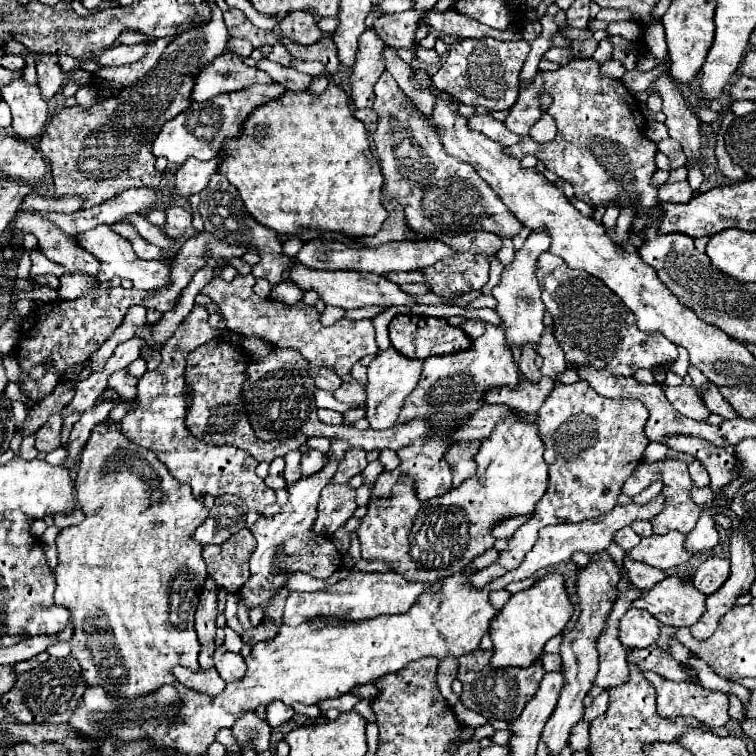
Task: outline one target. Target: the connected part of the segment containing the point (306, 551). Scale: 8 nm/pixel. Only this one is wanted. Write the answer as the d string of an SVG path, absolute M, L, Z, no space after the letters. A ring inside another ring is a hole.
M338 439L332 441L329 451L332 459L324 465L324 469L314 473L314 475L304 475L296 483L292 483L288 487L290 499L288 499L286 505L282 505L280 513L276 513L274 517L260 517L250 527L258 545L256 545L256 551L252 553L252 557L250 557L250 579L248 579L248 583L244 583L244 587L238 593L238 601L242 601L248 609L266 607L268 601L274 597L274 591L282 587L278 585L286 583L283 582L286 573L302 571L302 573L308 573L312 577L326 579L342 565L340 553L334 547L334 543L330 541L330 537L324 539L324 535L316 535L312 531L312 525L316 521L316 505L318 505L320 491L324 489L324 485L328 485L328 481L336 473L336 463L340 463L340 459L344 459L348 449L350 449L350 443L344 443L344 441ZM274 531L278 531L278 553L276 553L276 547L274 547Z

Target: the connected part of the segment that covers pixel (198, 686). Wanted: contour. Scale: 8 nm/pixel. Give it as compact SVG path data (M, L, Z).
M212 667L208 671L204 669L198 669L196 673L192 671L186 671L186 669L174 669L174 675L180 683L184 683L186 687L190 689L196 689L196 691L202 691L202 693L208 693L208 695L218 695L224 691L224 681L220 679L218 671Z

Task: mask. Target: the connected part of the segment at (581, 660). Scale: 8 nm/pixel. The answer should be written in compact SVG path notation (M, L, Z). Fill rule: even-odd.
M598 551L596 555L590 555L590 563L584 569L580 569L580 573L578 573L580 617L578 617L574 629L564 635L564 641L560 645L560 655L564 661L564 665L562 665L564 687L560 691L556 711L550 715L550 719L542 731L542 741L548 745L552 755L560 753L560 749L570 739L570 729L584 717L584 697L588 695L590 687L594 685L594 679L598 673L596 643L598 643L598 637L602 635L602 631L606 629L606 619L618 597L618 583L620 583L620 569L606 551Z

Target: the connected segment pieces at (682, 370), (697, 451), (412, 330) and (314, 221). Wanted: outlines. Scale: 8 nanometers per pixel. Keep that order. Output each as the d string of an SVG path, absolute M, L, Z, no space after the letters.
M677 346L678 349L678 359L674 361L674 365L672 365L672 369L670 371L674 371L674 373L678 373L678 375L686 375L688 373L688 351L686 349L682 349L682 347Z
M672 435L664 443L674 451L690 453L708 469L712 479L710 489L714 491L714 495L716 491L720 491L720 487L724 487L724 483L728 483L728 479L732 479L732 471L736 471L736 447L732 445L716 447L706 439L692 435Z
M396 315L388 327L390 341L398 353L410 359L426 359L432 355L448 355L458 353L470 347L468 335L464 335L462 329L452 327L446 319L438 317L420 317L420 315Z
M328 79L328 87L324 93L320 95L312 95L312 93L286 93L284 97L278 97L274 101L268 101L260 107L256 107L256 111L252 111L248 115L248 119L244 121L242 125L242 133L238 137L232 137L232 139L224 139L224 147L220 147L220 167L218 171L238 189L240 193L240 199L246 207L248 213L252 213L252 217L264 225L264 227L272 227L272 231L280 231L280 235L298 235L302 229L324 229L324 231L342 231L342 233L348 233L348 235L354 235L354 237L366 237L366 235L376 235L382 227L382 223L386 221L388 217L388 211L382 207L380 203L380 187L384 183L384 177L380 173L380 165L370 149L370 143L368 143L368 137L366 137L366 127L362 121L358 121L354 115L352 115L352 109L350 109L350 99L346 95L346 91L332 79Z

